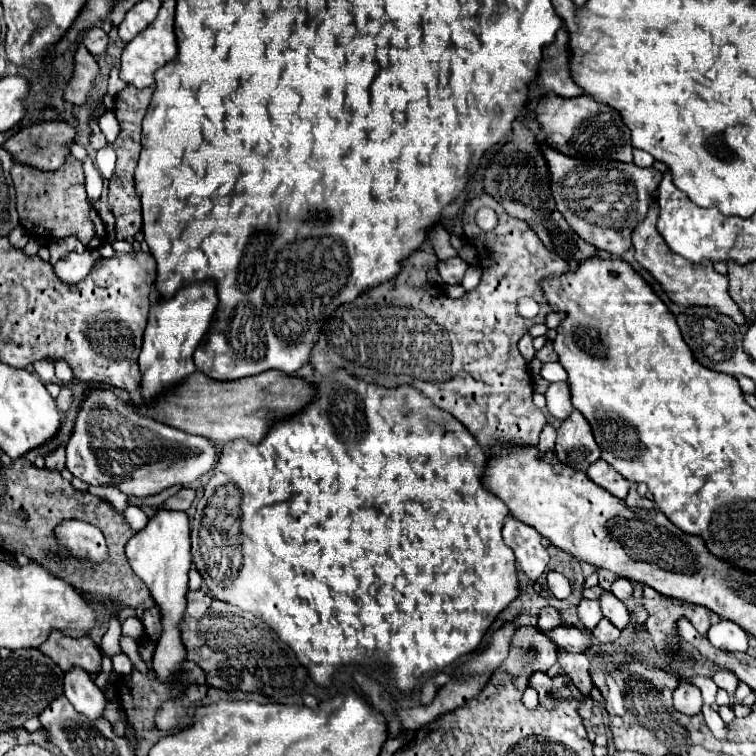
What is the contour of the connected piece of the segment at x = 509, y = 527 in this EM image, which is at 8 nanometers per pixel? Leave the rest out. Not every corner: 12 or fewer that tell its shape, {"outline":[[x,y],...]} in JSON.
{"outline":[[507,517],[503,539],[529,579],[539,579],[549,551],[537,529]]}

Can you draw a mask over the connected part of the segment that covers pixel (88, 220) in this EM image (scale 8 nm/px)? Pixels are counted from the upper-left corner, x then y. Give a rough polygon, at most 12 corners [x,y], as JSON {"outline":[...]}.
{"outline":[[81,163],[11,169],[21,225],[35,237],[105,243]]}

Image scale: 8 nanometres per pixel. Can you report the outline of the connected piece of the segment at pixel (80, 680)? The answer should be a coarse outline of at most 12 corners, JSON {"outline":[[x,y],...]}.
{"outline":[[83,669],[65,673],[65,697],[95,721],[105,713],[105,693]]}

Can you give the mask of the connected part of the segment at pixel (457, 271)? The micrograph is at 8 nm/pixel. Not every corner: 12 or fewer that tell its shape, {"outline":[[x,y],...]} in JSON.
{"outline":[[461,257],[439,263],[439,275],[447,285],[459,285],[467,271]]}

